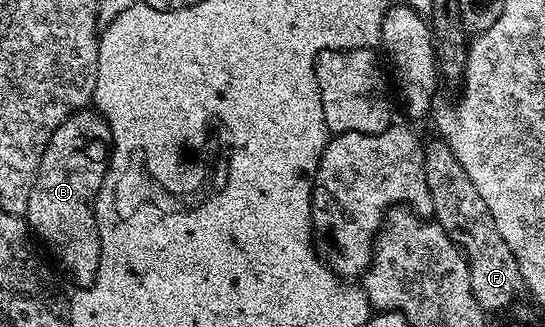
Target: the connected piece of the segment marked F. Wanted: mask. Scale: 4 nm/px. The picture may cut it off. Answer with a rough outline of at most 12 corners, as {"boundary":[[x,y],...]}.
{"boundary":[[426,140],[437,224],[465,254],[486,311],[520,293],[519,263],[463,163]]}

